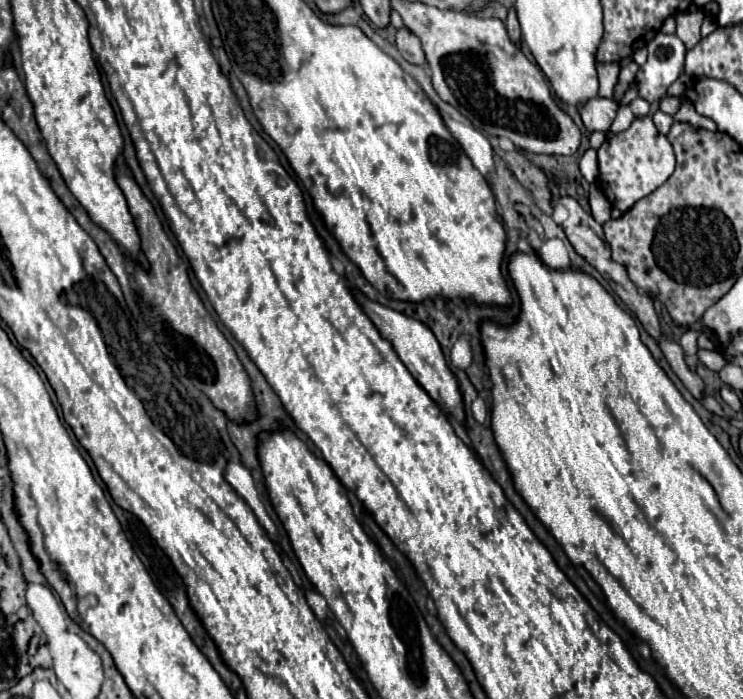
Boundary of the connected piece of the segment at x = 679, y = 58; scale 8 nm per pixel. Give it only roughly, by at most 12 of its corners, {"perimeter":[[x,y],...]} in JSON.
{"perimeter":[[658,33],[636,73],[646,101],[666,95],[684,71],[686,47]]}

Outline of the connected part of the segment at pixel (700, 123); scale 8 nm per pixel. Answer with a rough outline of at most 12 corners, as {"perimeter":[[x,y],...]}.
{"perimeter":[[686,97],[674,115],[676,121],[716,131],[712,119],[698,115]]}

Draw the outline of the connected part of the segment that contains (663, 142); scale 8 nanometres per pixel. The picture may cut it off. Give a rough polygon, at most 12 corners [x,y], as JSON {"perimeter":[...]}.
{"perimeter":[[650,117],[598,149],[598,185],[626,213],[676,167]]}

